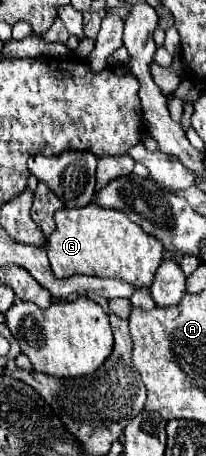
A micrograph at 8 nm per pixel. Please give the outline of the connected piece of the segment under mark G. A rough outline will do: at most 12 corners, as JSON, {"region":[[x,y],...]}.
{"region":[[55,213],[49,263],[151,287],[163,245],[125,213]]}

